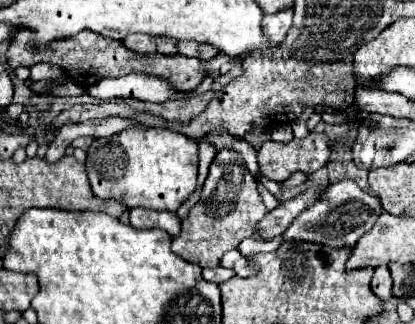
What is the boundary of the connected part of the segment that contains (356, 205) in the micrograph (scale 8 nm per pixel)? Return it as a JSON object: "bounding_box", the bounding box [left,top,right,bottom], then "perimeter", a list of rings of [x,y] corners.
{"bounding_box":[238,181,382,257],"perimeter":[[[338,181],[328,185],[326,191],[320,195],[320,199],[308,209],[304,209],[282,235],[276,235],[270,241],[260,241],[254,237],[244,239],[238,245],[238,251],[244,253],[246,257],[252,257],[256,253],[276,251],[284,241],[306,241],[306,243],[318,243],[326,247],[352,247],[360,239],[360,235],[372,229],[380,213],[382,213],[382,205],[378,197],[368,195],[354,181]]]}

